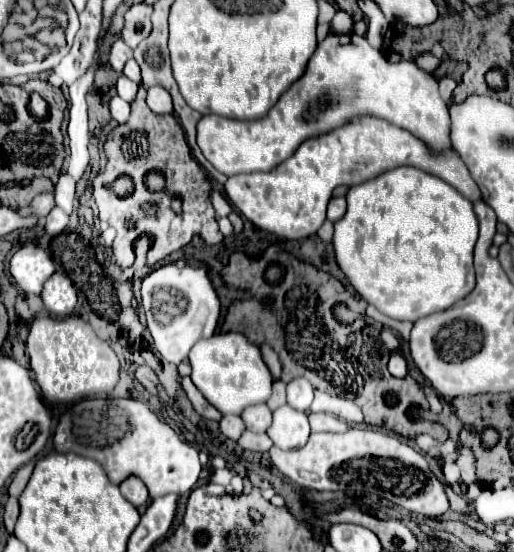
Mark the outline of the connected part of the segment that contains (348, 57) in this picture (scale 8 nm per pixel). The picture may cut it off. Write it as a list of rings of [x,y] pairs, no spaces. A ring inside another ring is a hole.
[[[355,33],[345,35],[329,35],[325,41],[319,43],[317,51],[309,59],[307,71],[291,89],[287,89],[279,101],[271,107],[267,117],[255,119],[255,121],[237,121],[227,119],[221,115],[203,115],[197,123],[197,145],[205,159],[223,175],[239,175],[239,173],[257,173],[257,171],[271,171],[275,165],[285,161],[295,153],[295,149],[309,137],[315,137],[319,133],[327,133],[335,129],[337,125],[347,123],[355,115],[375,115],[381,117],[415,137],[419,137],[431,153],[451,151],[453,143],[449,139],[451,133],[451,119],[449,119],[449,107],[439,95],[437,79],[429,73],[421,71],[413,61],[389,61],[379,49],[371,47],[365,37],[359,37]]]

